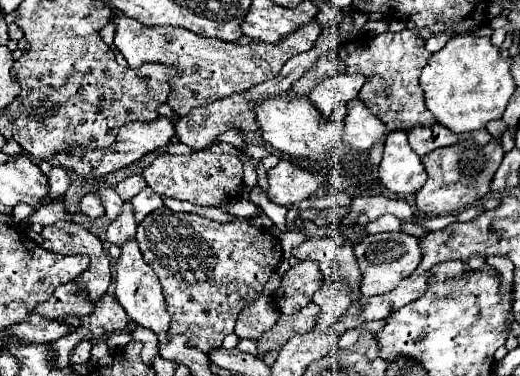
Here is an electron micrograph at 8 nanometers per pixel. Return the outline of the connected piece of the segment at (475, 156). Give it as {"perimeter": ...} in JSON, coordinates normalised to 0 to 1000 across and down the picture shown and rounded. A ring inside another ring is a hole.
{"perimeter":[[[888,372],[873,388],[854,388],[823,404],[812,431],[823,457],[819,489],[800,511],[800,548],[815,574],[846,569],[881,569],[896,548],[927,532],[942,511],[942,484],[969,420],[965,383],[942,372],[931,388],[919,388],[912,372]]]}

